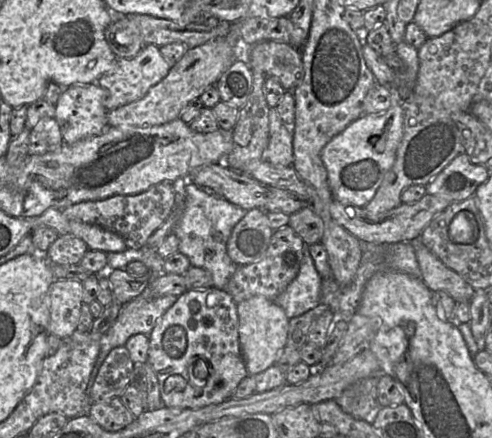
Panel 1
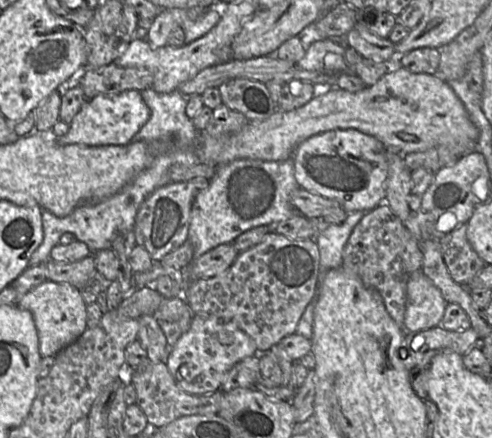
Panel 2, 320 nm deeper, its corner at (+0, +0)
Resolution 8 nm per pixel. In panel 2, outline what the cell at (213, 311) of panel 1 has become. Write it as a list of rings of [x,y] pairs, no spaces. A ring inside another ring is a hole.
[[[194,315],[189,329],[169,348],[165,362],[180,389],[189,394],[204,395],[220,390],[229,370],[250,356],[257,356],[255,342],[236,323],[221,323],[215,317]]]

